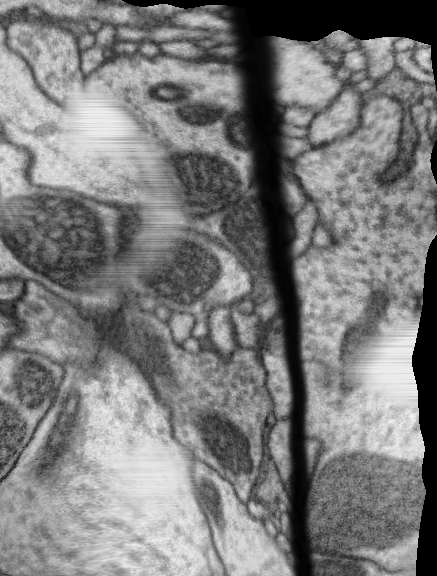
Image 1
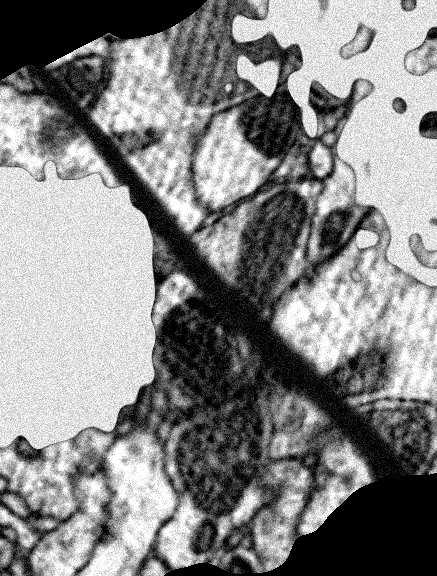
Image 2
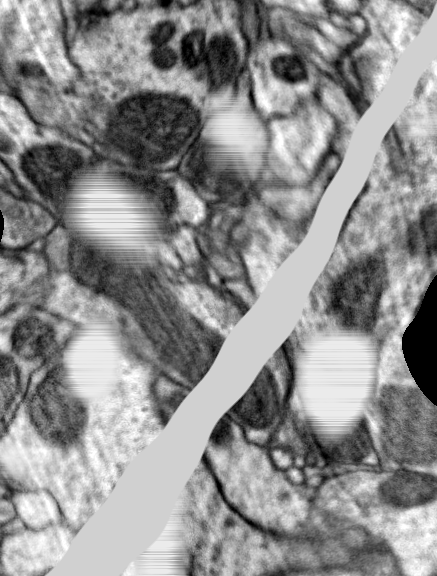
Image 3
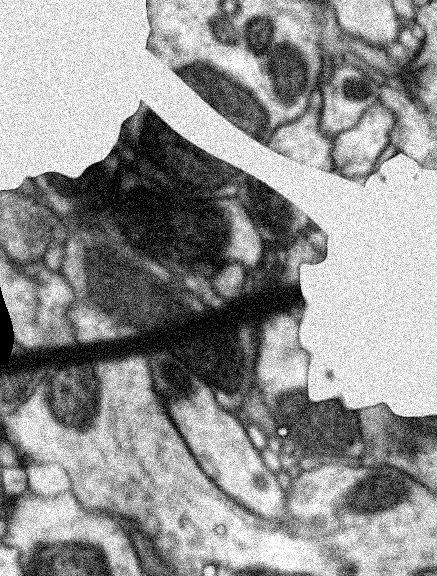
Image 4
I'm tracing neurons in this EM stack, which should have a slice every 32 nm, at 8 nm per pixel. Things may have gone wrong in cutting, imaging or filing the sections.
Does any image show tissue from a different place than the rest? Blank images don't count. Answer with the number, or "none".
none

